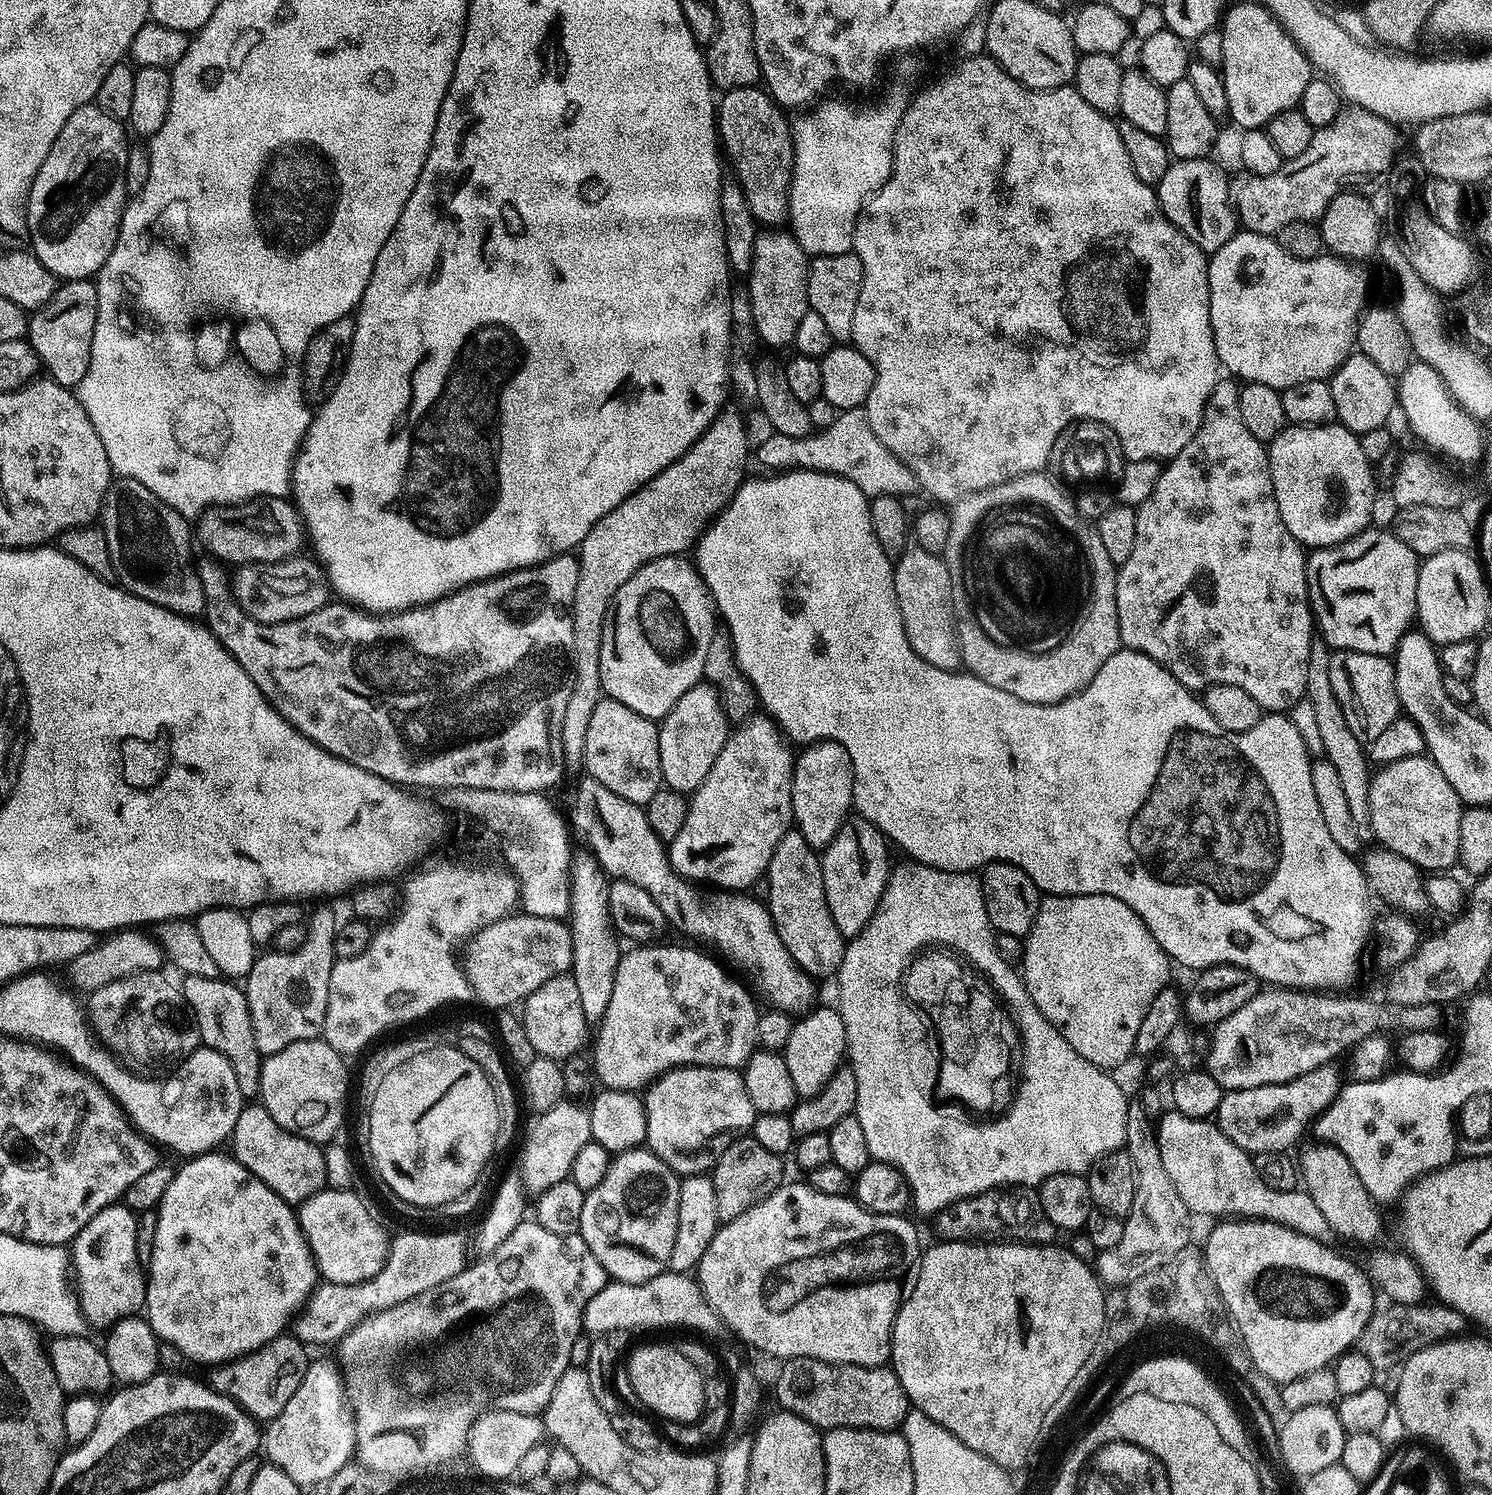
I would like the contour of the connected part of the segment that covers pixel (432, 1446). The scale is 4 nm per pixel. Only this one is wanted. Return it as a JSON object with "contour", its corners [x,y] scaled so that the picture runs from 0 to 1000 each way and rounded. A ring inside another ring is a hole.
{"contour":[[[352,815],[329,839],[325,839],[320,845],[316,845],[308,851],[304,855],[287,864],[280,866],[267,874],[261,874],[261,876],[252,878],[246,880],[243,884],[232,892],[227,897],[227,902],[231,911],[231,921],[232,933],[237,949],[239,951],[239,969],[245,969],[245,976],[251,980],[251,982],[258,983],[271,983],[278,980],[288,979],[288,977],[296,977],[303,978],[306,973],[312,971],[314,965],[314,957],[316,951],[323,944],[330,942],[342,943],[347,946],[356,947],[364,945],[369,938],[369,932],[371,932],[371,927],[374,927],[374,922],[377,922],[378,917],[382,914],[382,903],[385,898],[390,892],[391,886],[391,874],[401,863],[403,863],[409,854],[408,850],[398,841],[398,836],[393,833],[393,831],[388,825],[385,827],[375,827],[366,823],[359,815]]]}

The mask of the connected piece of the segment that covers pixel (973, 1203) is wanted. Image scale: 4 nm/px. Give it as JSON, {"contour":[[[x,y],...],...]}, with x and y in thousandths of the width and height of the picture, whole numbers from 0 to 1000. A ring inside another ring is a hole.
{"contour":[[[681,793],[666,795],[638,805],[635,810],[629,811],[627,817],[633,829],[649,831],[686,831],[688,832],[704,833],[709,822],[701,815],[698,809],[696,797],[684,796]]]}

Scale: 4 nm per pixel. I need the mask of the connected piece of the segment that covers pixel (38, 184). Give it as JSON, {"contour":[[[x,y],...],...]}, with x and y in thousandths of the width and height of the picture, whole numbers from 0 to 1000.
{"contour":[[[64,69],[56,70],[42,84],[31,108],[25,114],[19,130],[19,159],[20,168],[41,188],[58,187],[66,183],[79,162],[83,138],[87,133],[84,124],[84,106],[87,94],[83,92],[84,84],[71,76]]]}

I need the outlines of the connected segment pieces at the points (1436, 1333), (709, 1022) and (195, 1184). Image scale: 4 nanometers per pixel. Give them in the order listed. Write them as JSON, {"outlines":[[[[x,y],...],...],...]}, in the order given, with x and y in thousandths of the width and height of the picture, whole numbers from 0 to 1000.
{"outlines":[[[[958,871],[953,872],[934,872],[930,875],[920,877],[916,884],[910,897],[910,903],[918,908],[918,911],[924,916],[928,915],[935,916],[940,913],[950,903],[959,899],[966,899],[967,896],[975,896],[981,894],[983,888],[985,888],[984,881],[977,876],[971,874],[970,872]]],[[[444,631],[441,634],[436,633],[438,633],[426,633],[424,633],[426,634],[424,637],[419,636],[416,639],[415,646],[413,647],[412,662],[409,665],[409,673],[406,673],[406,678],[401,686],[402,692],[399,694],[399,705],[397,706],[398,718],[399,721],[402,721],[403,726],[405,728],[428,731],[430,729],[434,728],[437,723],[440,722],[442,720],[444,720],[450,714],[463,713],[464,714],[498,715],[504,704],[507,703],[508,701],[507,692],[508,692],[508,681],[509,680],[510,675],[509,674],[507,674],[503,665],[492,654],[487,653],[485,651],[485,646],[479,645],[472,637],[468,637],[465,634],[454,634],[448,631]]],[[[143,769],[137,771],[135,773],[129,773],[124,775],[120,782],[117,782],[114,796],[109,801],[107,807],[105,811],[105,822],[103,823],[103,839],[101,841],[101,847],[98,849],[98,858],[99,862],[97,866],[96,877],[101,888],[103,890],[105,896],[112,898],[119,902],[126,910],[131,912],[139,912],[139,914],[147,914],[153,910],[158,910],[160,907],[168,906],[176,900],[178,900],[184,894],[188,893],[195,886],[199,877],[204,874],[207,866],[213,858],[212,842],[209,841],[209,837],[204,830],[204,826],[201,825],[201,814],[196,806],[192,805],[176,788],[168,785],[165,780],[158,777],[158,774],[151,772],[149,770]]]]}

